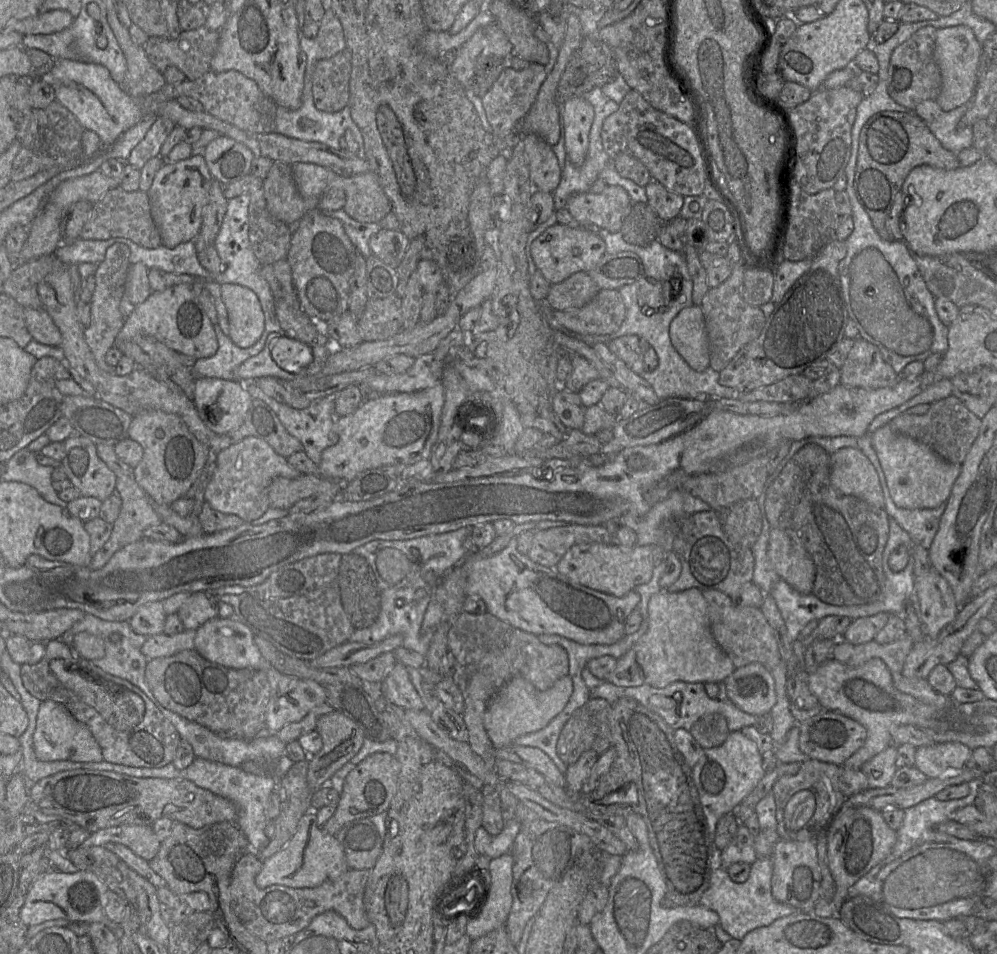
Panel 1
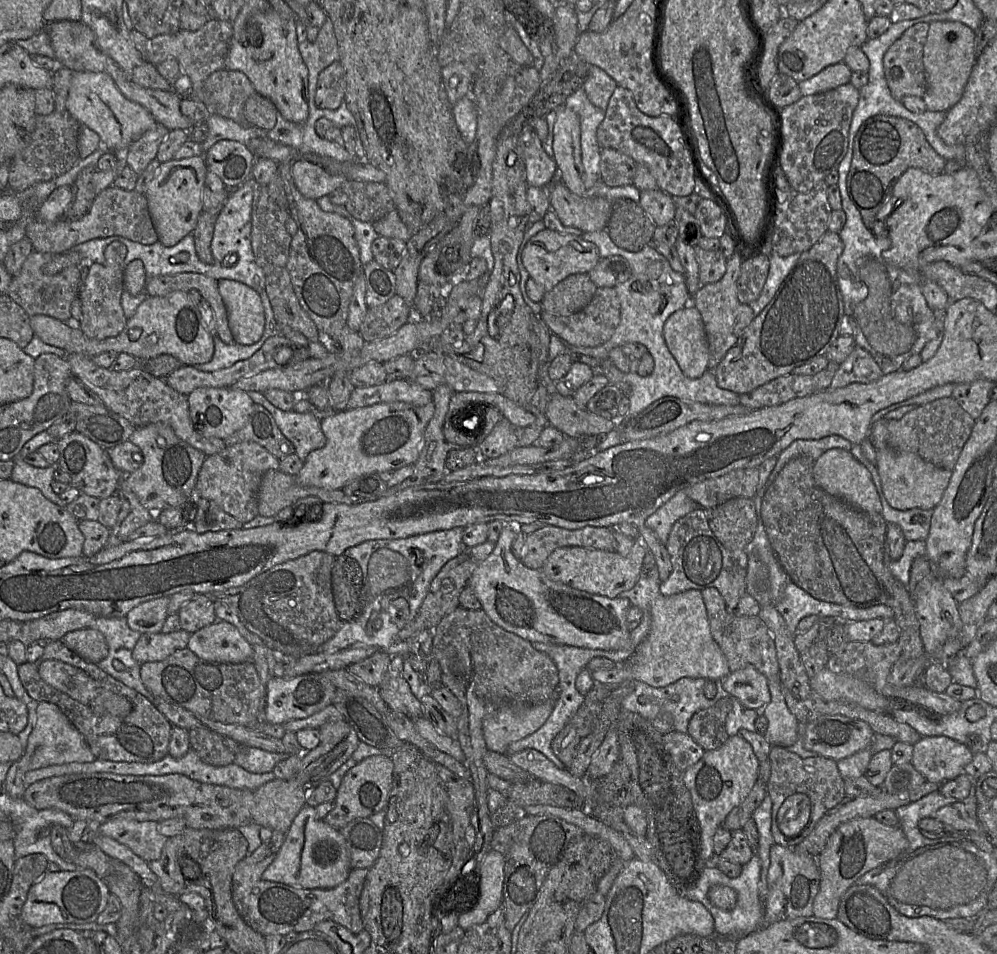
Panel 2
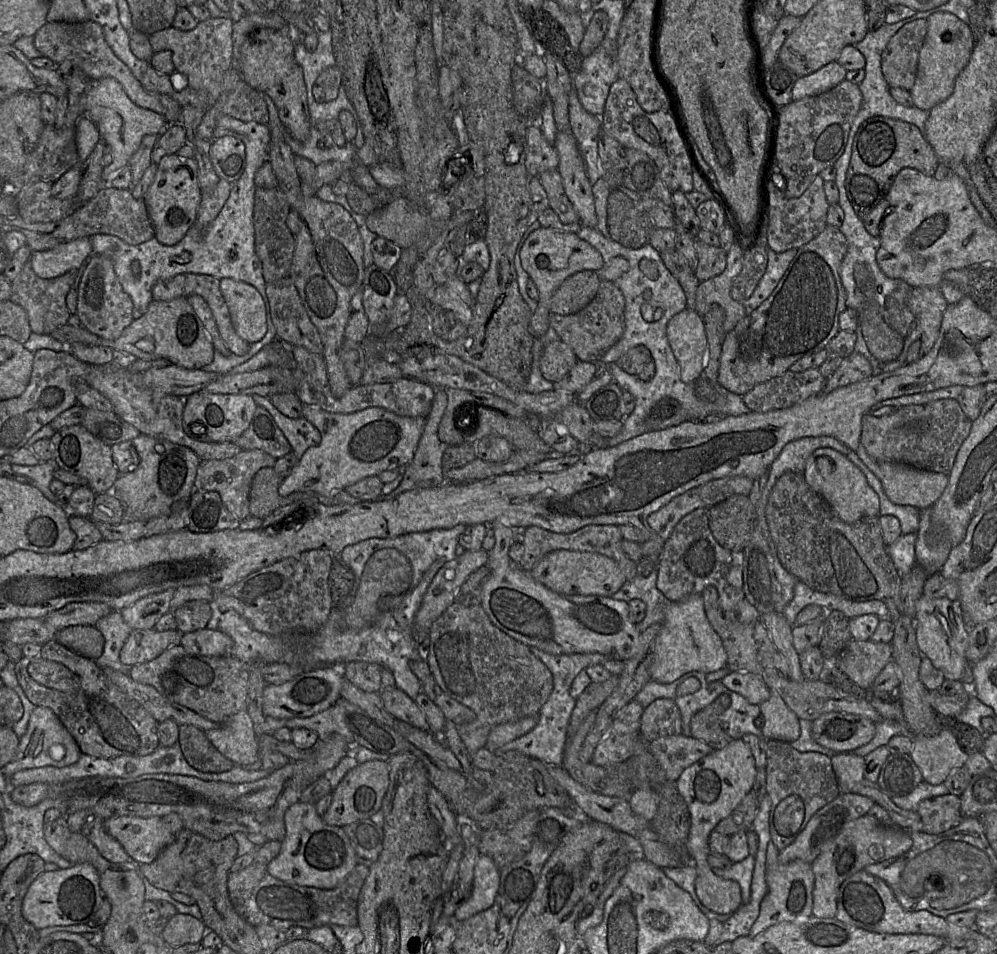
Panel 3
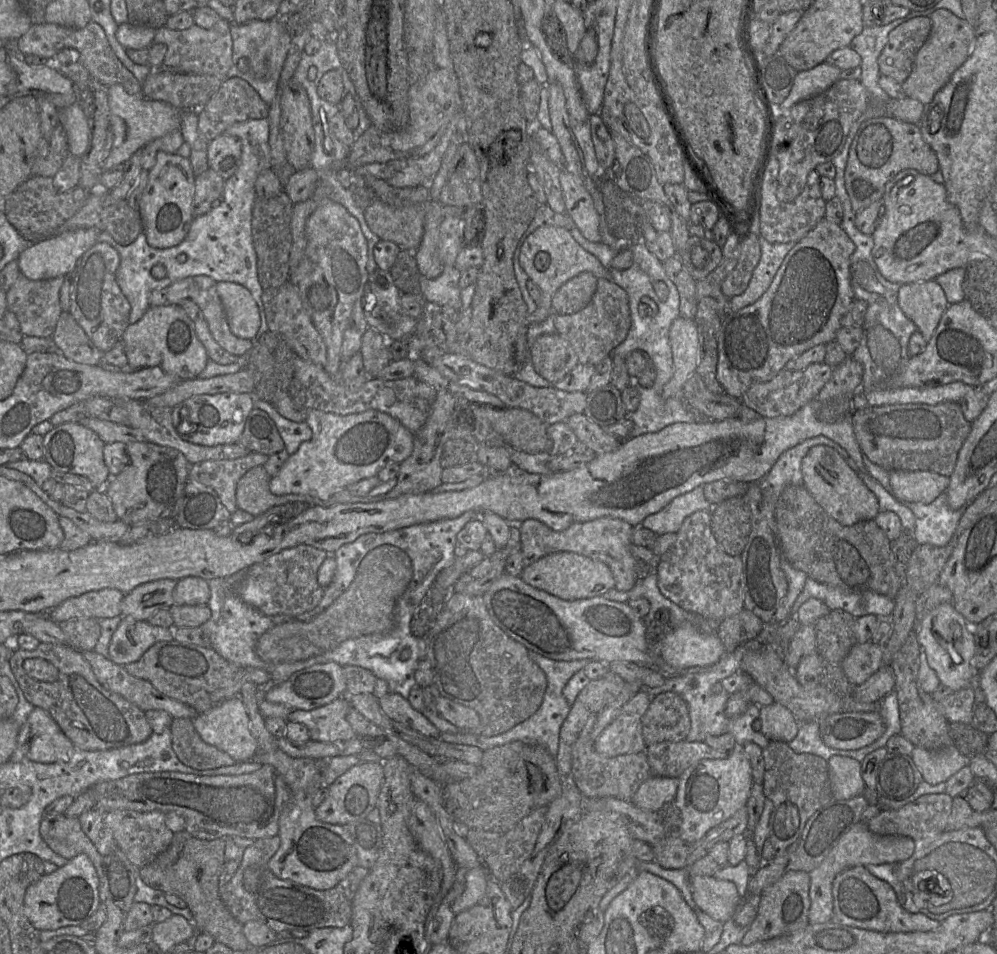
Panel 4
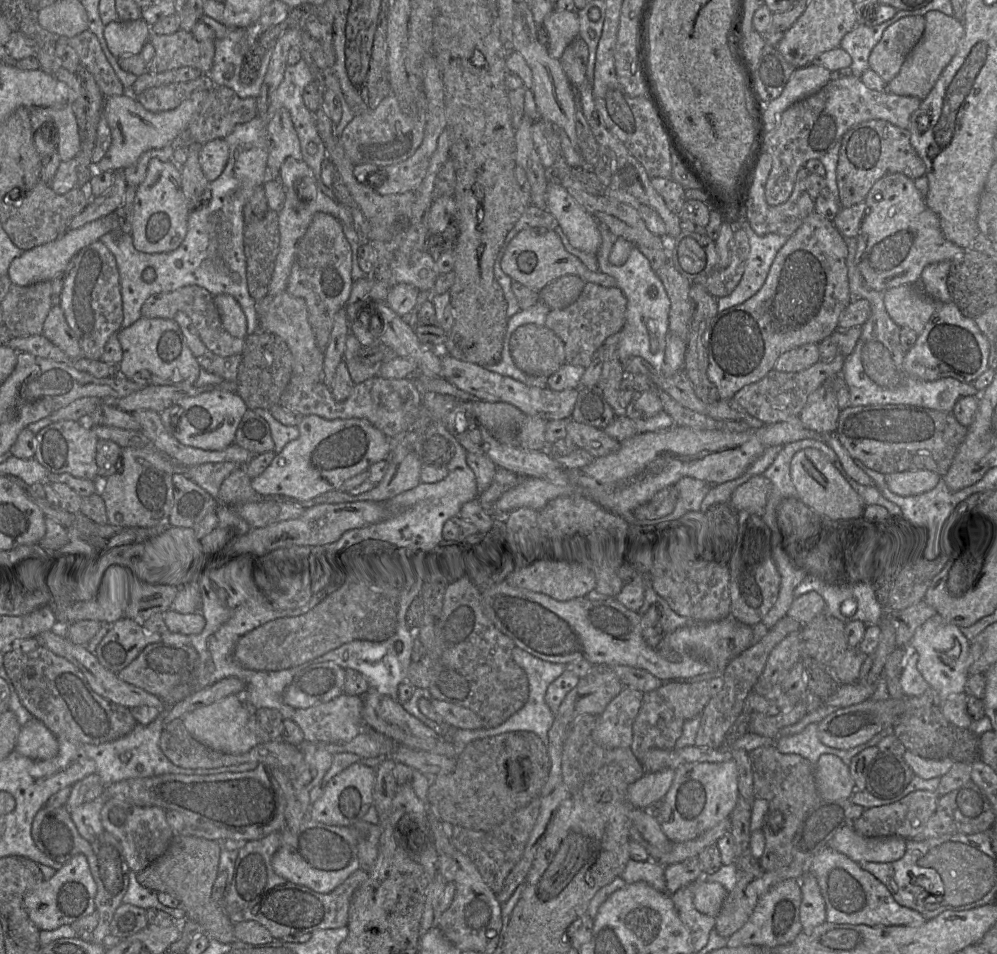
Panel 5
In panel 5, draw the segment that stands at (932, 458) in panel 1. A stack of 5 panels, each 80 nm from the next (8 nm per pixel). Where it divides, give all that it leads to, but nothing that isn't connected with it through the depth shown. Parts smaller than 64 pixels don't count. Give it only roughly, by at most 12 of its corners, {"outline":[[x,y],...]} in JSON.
{"outline":[[928,470],[886,475],[889,489],[901,497],[936,487],[941,476]]}

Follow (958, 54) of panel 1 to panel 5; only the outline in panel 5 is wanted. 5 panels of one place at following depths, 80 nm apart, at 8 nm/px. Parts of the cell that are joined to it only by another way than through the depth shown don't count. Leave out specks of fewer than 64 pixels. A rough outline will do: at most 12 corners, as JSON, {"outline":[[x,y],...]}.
{"outline":[[925,16],[887,90],[923,100],[958,50],[962,20]]}

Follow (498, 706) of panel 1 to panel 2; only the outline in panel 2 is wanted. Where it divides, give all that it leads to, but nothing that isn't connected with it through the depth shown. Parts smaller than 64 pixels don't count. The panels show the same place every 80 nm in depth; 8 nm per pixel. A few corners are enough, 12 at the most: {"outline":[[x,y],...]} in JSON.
{"outline":[[556,703],[504,704],[483,720],[487,749],[508,747],[536,732]]}

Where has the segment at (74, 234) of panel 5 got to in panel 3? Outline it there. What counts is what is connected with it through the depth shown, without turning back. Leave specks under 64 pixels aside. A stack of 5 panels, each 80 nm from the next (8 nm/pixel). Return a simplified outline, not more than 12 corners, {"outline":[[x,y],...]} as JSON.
{"outline":[[89,237],[29,261],[37,276],[51,279],[76,271],[91,254]]}

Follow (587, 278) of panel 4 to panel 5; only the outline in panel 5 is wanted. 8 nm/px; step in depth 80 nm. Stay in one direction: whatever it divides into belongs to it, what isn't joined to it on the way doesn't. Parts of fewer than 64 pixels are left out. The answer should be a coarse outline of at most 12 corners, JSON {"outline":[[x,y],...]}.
{"outline":[[577,275],[561,277],[540,293],[551,310],[573,304],[586,281]]}

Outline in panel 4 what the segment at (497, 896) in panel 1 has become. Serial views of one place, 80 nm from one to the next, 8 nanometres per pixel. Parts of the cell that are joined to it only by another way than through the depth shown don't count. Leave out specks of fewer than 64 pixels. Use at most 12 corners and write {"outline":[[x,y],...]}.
{"outline":[[482,865],[467,871],[455,916],[484,899],[490,876]]}

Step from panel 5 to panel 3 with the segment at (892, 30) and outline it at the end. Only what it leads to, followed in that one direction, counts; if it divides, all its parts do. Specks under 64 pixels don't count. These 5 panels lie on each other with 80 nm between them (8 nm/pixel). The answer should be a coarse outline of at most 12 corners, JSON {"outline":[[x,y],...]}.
{"outline":[[927,19],[901,27],[882,53],[890,87],[913,87]]}

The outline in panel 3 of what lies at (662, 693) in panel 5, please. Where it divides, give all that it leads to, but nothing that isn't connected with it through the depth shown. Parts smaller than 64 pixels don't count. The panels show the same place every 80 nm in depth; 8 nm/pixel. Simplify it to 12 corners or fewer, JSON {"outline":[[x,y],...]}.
{"outline":[[659,698],[644,708],[640,733],[650,743],[682,734],[676,703]]}

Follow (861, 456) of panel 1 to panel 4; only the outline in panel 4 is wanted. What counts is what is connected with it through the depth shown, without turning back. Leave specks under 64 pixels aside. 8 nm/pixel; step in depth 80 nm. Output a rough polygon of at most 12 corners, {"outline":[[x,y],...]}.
{"outline":[[832,447],[802,459],[802,485],[850,526],[874,519],[877,497]]}

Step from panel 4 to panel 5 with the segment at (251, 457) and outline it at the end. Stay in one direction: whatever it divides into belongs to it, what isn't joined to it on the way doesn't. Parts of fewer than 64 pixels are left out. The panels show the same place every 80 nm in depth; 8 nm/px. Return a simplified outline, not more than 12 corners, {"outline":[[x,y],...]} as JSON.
{"outline":[[235,462],[205,463],[184,468],[185,475],[217,502],[220,486]]}

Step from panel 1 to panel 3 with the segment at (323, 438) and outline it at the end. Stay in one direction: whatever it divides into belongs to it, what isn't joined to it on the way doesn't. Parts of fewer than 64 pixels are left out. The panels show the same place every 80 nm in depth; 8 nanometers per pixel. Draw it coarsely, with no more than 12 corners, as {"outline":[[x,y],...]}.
{"outline":[[252,395],[274,418],[300,459],[321,441],[319,430],[303,416],[289,418],[270,401]]}

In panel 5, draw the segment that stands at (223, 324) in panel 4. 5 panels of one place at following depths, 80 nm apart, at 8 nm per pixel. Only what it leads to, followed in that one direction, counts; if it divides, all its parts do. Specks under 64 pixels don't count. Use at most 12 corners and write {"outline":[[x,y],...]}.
{"outline":[[198,285],[151,295],[146,318],[182,311],[204,345],[221,357],[242,355],[245,339],[223,327],[214,296]]}

